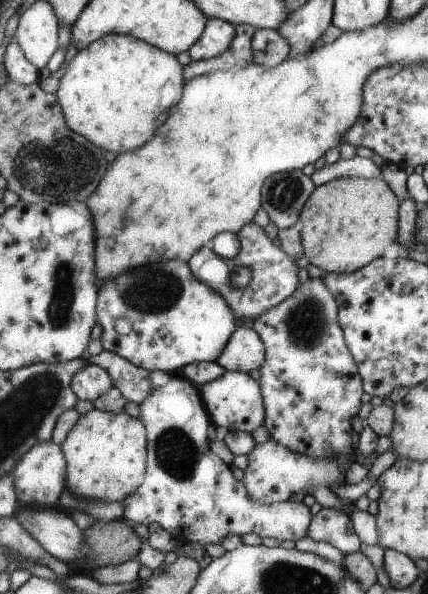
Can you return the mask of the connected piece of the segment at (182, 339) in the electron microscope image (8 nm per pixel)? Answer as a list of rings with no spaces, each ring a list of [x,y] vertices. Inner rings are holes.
[[[178,259],[134,269],[134,273],[118,277],[114,285],[108,281],[99,291],[97,314],[98,324],[102,327],[100,337],[106,350],[118,353],[151,372],[164,370],[173,375],[194,362],[216,362],[239,328],[237,315],[221,292],[198,279],[188,262]],[[122,316],[132,322],[132,331],[126,335],[116,331],[116,319]]]

